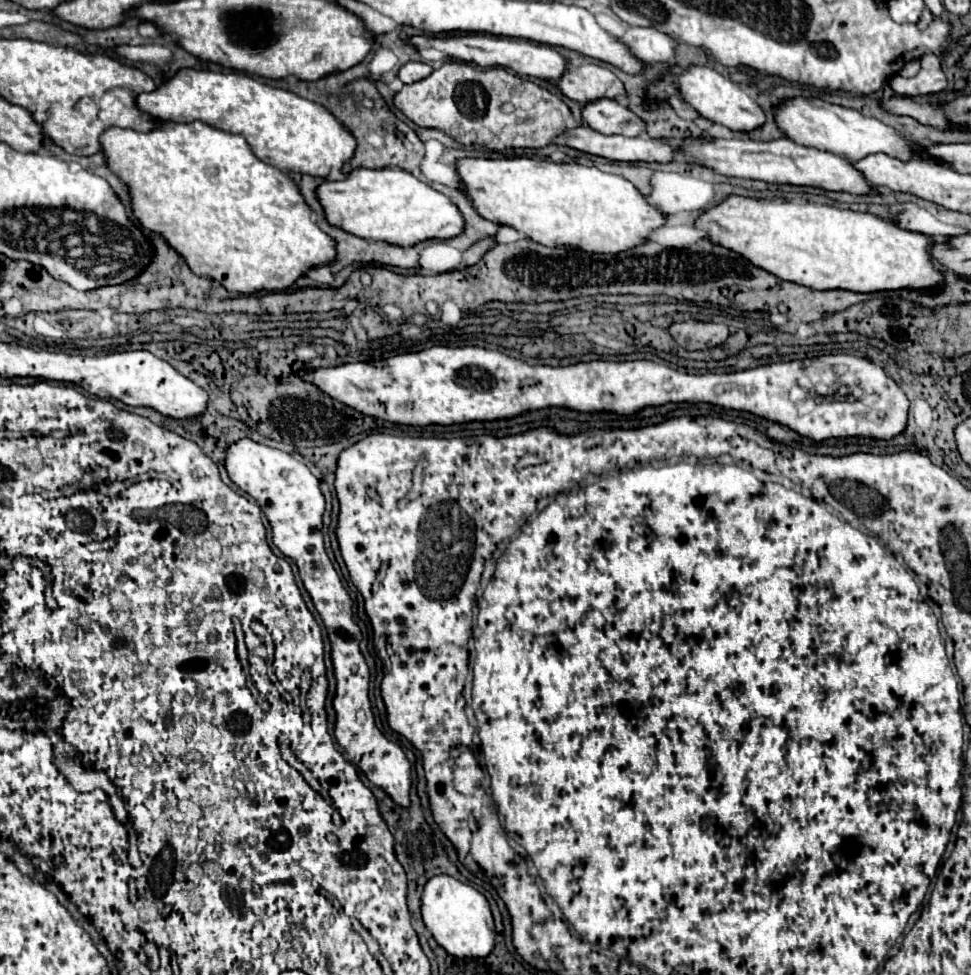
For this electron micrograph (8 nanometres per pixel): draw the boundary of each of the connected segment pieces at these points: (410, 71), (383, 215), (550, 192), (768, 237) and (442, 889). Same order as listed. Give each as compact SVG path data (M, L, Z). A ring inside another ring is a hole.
M407 62L399 70L399 78L405 84L413 84L413 82L419 82L419 80L427 78L431 72L433 72L433 68L429 64L425 64L425 62Z
M401 168L383 170L353 170L341 182L323 182L317 196L325 206L329 224L339 226L359 238L389 242L397 246L415 246L425 240L449 240L465 230L465 220L459 208L445 194L417 180Z
M465 158L459 160L457 170L465 182L467 196L473 200L473 206L483 218L497 224L507 224L549 248L567 246L595 254L619 254L643 244L645 240L649 240L649 234L653 230L665 224L665 214L659 212L653 204L649 204L629 180L601 172L593 166L555 164L549 160L531 158Z
M729 196L723 204L707 210L699 220L697 220L697 228L707 230L707 238L715 244L721 244L741 256L745 256L747 260L751 260L755 266L775 274L781 280L789 280L795 284L803 284L807 288L813 290L851 290L851 292L865 292L865 294L873 294L873 292L887 292L887 290L921 290L921 292L941 292L945 286L945 274L939 270L939 266L935 264L935 260L931 258L931 246L937 242L933 236L921 234L921 232L911 232L905 228L899 228L895 222L891 220L883 220L875 214L869 212L853 212L853 210L839 210L835 206L827 206L827 204L813 204L813 202L787 202L787 200L757 200L757 198L743 198L743 196Z
M433 876L421 896L421 914L427 930L439 946L443 946L451 956L457 958L485 958L495 948L495 922L487 898L475 890L471 884L459 882L453 876Z

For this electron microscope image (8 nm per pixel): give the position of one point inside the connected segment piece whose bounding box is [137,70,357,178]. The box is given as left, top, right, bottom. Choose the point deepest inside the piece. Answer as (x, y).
(293, 134)

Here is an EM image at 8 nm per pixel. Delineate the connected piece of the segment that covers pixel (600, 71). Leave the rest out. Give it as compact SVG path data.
M567 62L567 72L563 72L563 80L555 80L555 86L579 104L625 94L621 80L611 70L597 64L575 66Z

